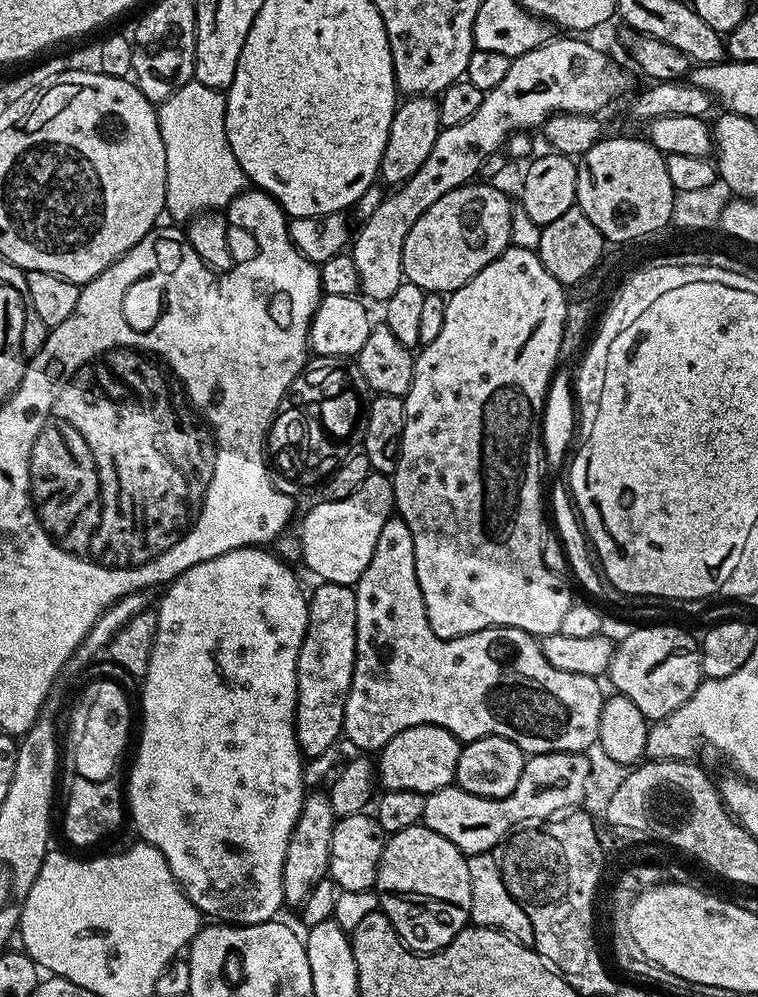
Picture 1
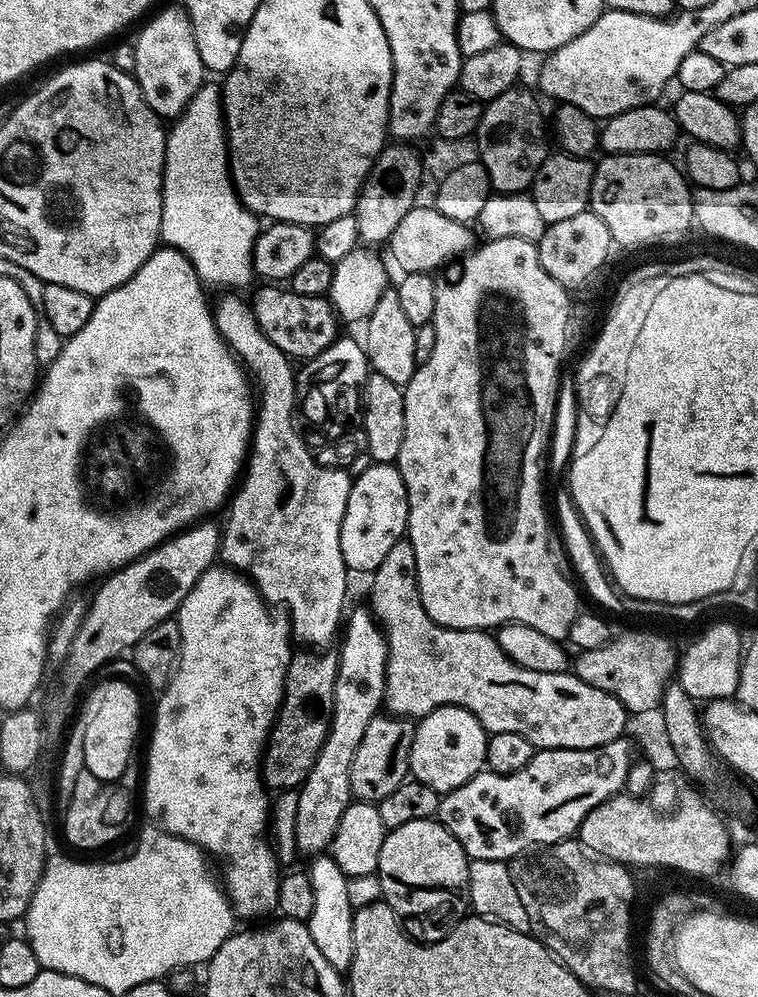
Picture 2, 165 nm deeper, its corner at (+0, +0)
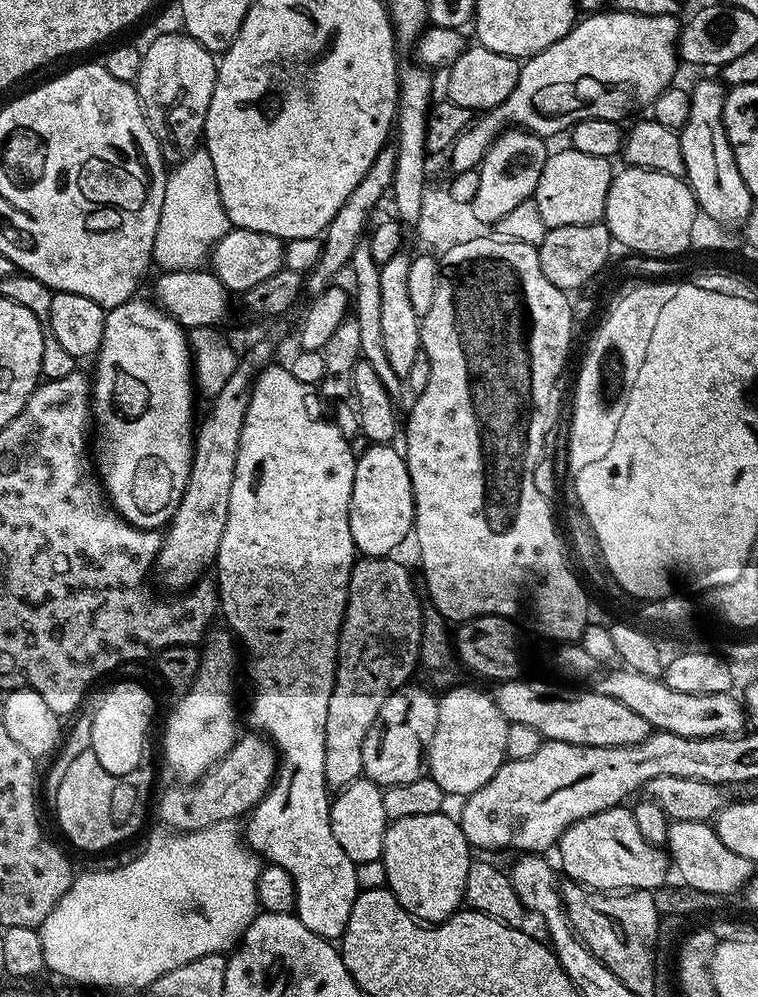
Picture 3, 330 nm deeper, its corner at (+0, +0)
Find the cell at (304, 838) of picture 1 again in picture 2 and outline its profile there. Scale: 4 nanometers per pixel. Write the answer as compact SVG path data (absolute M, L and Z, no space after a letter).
M361 606L347 613L346 623L342 628L344 641L338 647L338 678L334 682L334 702L330 730L326 734L326 742L322 742L322 750L318 750L318 758L314 758L314 767L306 774L304 783L298 789L298 822L294 822L294 838L296 851L315 858L327 853L332 846L332 839L338 830L338 822L342 822L342 814L346 814L348 805L354 797L350 790L350 762L354 762L354 753L358 751L358 742L362 742L362 734L366 734L366 726L381 711L384 703L384 687L386 686L386 662L388 647L384 632L376 622L375 616L367 607Z

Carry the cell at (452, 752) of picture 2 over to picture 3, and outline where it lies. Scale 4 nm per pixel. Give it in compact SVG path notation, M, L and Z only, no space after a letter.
M449 687L445 691L449 692L439 697L438 730L434 730L428 744L426 772L449 797L467 798L482 790L504 765L510 721L498 710L487 691L456 687Z

